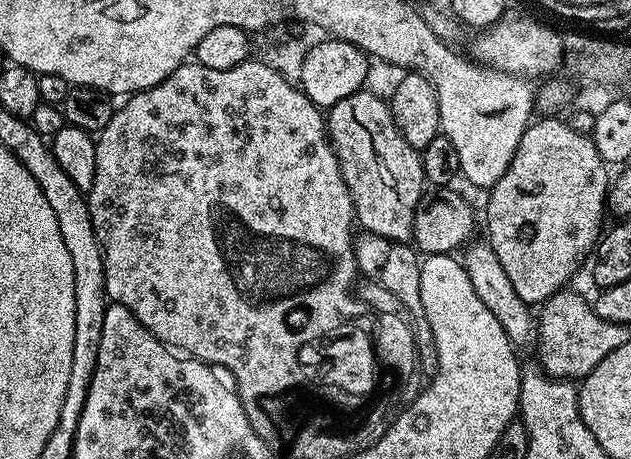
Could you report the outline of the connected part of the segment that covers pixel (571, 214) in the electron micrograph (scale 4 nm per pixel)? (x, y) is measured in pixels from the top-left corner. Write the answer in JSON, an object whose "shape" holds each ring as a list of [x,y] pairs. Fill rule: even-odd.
{"shape":[[[547,115],[532,120],[505,175],[486,194],[485,240],[505,269],[513,291],[532,307],[542,306],[570,282],[567,280],[583,256],[585,261],[594,250],[604,228],[609,166],[597,155],[588,134],[578,133],[566,120],[558,119]]]}

